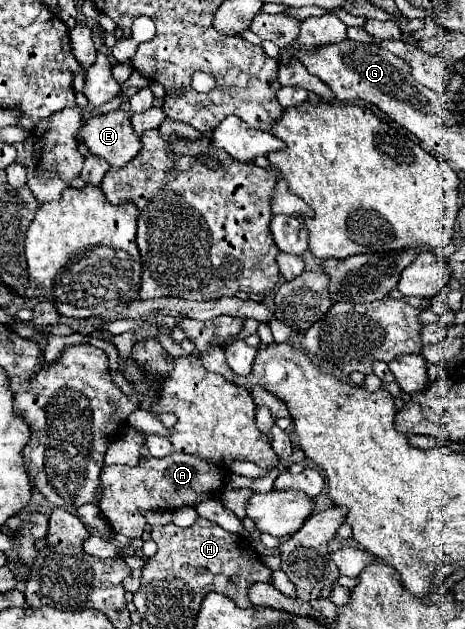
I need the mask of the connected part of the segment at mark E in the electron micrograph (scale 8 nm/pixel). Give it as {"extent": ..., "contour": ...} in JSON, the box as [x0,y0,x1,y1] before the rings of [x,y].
{"extent":[81,109,141,167],"contour":[[[117,109],[105,115],[95,115],[81,127],[81,135],[93,155],[103,157],[109,165],[115,165],[115,167],[125,165],[141,151],[141,139],[135,135],[133,125],[131,125],[131,111]]]}

